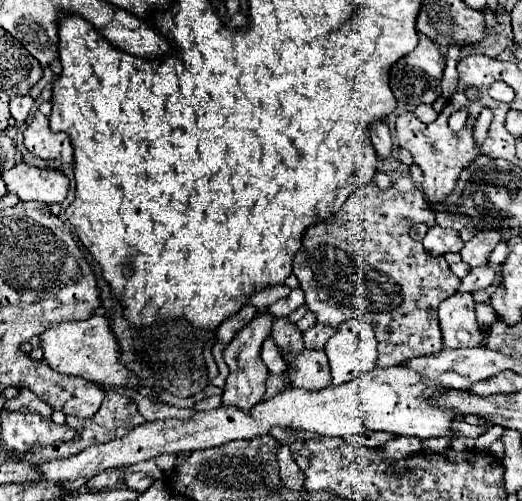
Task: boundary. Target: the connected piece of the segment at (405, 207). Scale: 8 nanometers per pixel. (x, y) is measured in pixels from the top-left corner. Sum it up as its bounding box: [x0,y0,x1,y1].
[292,178,460,368]

